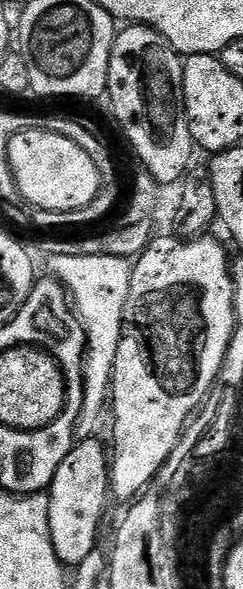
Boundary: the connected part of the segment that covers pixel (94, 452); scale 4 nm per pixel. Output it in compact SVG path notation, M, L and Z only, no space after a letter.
M92 436L79 441L71 447L69 456L61 460L57 476L53 476L47 499L49 500L49 532L53 548L64 567L74 568L81 564L95 549L99 538L99 525L109 503L111 488L111 468L109 450Z

